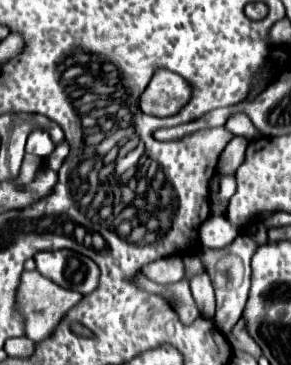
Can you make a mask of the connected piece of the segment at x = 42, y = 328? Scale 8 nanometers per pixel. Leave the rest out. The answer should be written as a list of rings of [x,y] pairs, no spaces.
[[[24,270],[22,276],[20,276],[20,286],[18,286],[18,294],[16,294],[16,302],[18,302],[18,310],[22,310],[22,316],[26,316],[26,330],[24,330],[24,336],[34,340],[34,342],[40,342],[44,340],[46,336],[52,334],[52,330],[56,328],[56,324],[60,322],[60,318],[74,306],[82,300],[82,294],[78,292],[72,292],[72,290],[66,290],[58,284],[54,284],[50,278],[42,276],[38,270]]]

